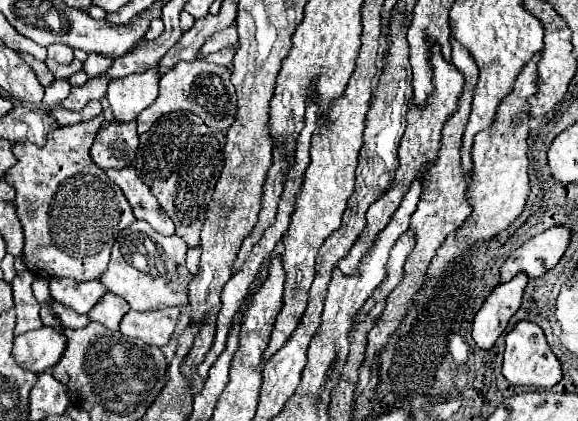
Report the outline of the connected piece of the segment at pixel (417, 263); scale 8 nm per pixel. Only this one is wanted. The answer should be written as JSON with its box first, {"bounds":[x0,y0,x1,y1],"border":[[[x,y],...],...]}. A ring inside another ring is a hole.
{"bounds":[365,36,479,356],"border":[[[451,36],[451,64],[459,66],[459,70],[463,70],[465,74],[465,86],[463,86],[463,94],[459,98],[459,106],[455,110],[455,114],[451,114],[451,118],[447,118],[443,130],[441,130],[441,150],[437,154],[435,164],[427,170],[425,180],[423,180],[423,192],[417,204],[417,210],[411,216],[411,230],[415,232],[417,244],[413,248],[413,252],[409,254],[407,262],[405,262],[405,274],[401,284],[387,296],[387,304],[383,314],[377,318],[375,328],[369,330],[369,344],[367,344],[367,352],[365,356],[375,356],[379,354],[379,350],[387,344],[389,334],[395,332],[395,328],[399,326],[401,318],[407,314],[407,308],[413,302],[413,296],[421,290],[423,282],[427,280],[427,268],[431,258],[435,256],[435,250],[441,246],[441,242],[447,238],[447,234],[455,232],[471,214],[471,204],[467,202],[467,174],[463,172],[461,166],[461,142],[463,142],[463,130],[471,112],[471,96],[473,96],[473,88],[477,84],[477,76],[479,76],[479,68],[475,64],[475,60],[471,58],[471,54],[463,48],[463,44],[459,44],[453,36]]]}

